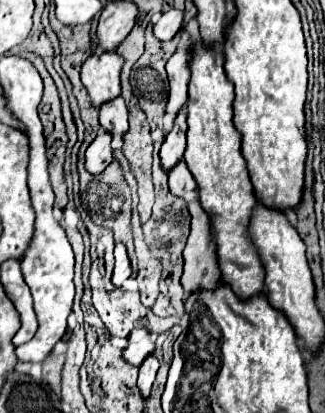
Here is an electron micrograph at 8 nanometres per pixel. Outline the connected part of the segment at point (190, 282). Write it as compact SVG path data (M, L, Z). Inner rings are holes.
M199 201L189 203L189 211L193 219L191 219L191 235L183 251L185 271L181 277L181 285L187 295L201 289L213 291L219 285L219 277L221 277L215 245L213 245L211 221L207 213L199 207Z

